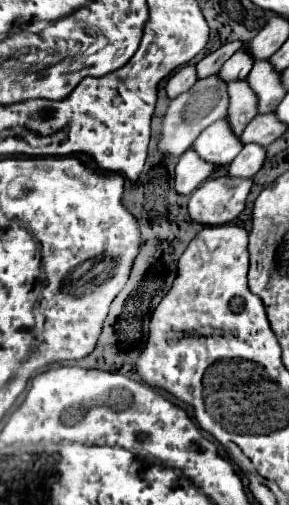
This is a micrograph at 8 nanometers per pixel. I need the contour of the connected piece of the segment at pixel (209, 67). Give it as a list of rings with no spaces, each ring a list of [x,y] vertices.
[[[228,42],[228,44],[224,44],[222,48],[218,48],[216,52],[208,54],[206,58],[202,58],[202,60],[196,64],[196,74],[198,74],[198,78],[206,78],[206,76],[212,76],[212,74],[218,74],[220,68],[222,68],[222,64],[224,64],[234,52],[238,52],[240,46],[242,46],[242,42]]]

